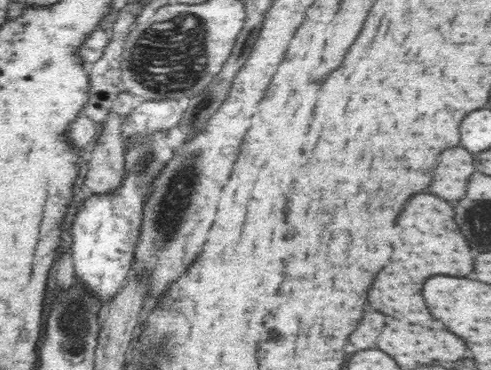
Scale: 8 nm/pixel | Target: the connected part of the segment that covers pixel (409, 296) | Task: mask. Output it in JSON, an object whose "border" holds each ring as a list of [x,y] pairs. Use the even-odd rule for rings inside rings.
{"border":[[[416,194],[402,210],[394,229],[397,230],[394,230],[396,238],[392,240],[394,252],[390,264],[376,276],[368,302],[382,314],[406,318],[410,324],[430,328],[436,320],[422,298],[422,282],[436,274],[456,274],[468,278],[468,272],[474,270],[472,250],[454,220],[454,210],[442,198],[432,194]]]}

